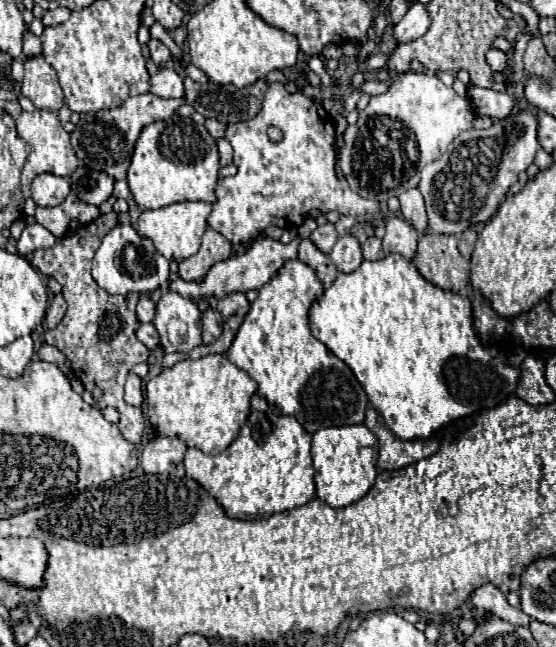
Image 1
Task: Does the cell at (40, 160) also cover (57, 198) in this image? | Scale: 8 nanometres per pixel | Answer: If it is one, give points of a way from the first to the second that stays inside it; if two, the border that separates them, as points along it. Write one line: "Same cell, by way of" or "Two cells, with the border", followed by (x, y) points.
Two cells, with the border (31, 197), (31, 185), (32, 182), (36, 179), (36, 176), (39, 176), (43, 173), (50, 173), (55, 174), (56, 176), (68, 178)

